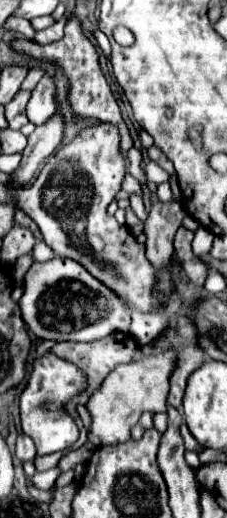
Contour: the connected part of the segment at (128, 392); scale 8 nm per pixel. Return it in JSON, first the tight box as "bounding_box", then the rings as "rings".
{"bounding_box":[87,349,177,447],"rings":[[[175,349],[145,355],[129,365],[117,365],[117,369],[113,369],[113,373],[109,373],[109,377],[105,379],[105,385],[101,385],[101,389],[87,403],[87,409],[93,419],[93,425],[89,429],[89,441],[95,447],[123,443],[131,437],[131,427],[139,421],[141,413],[167,411],[169,379],[175,369],[177,369]]]}

